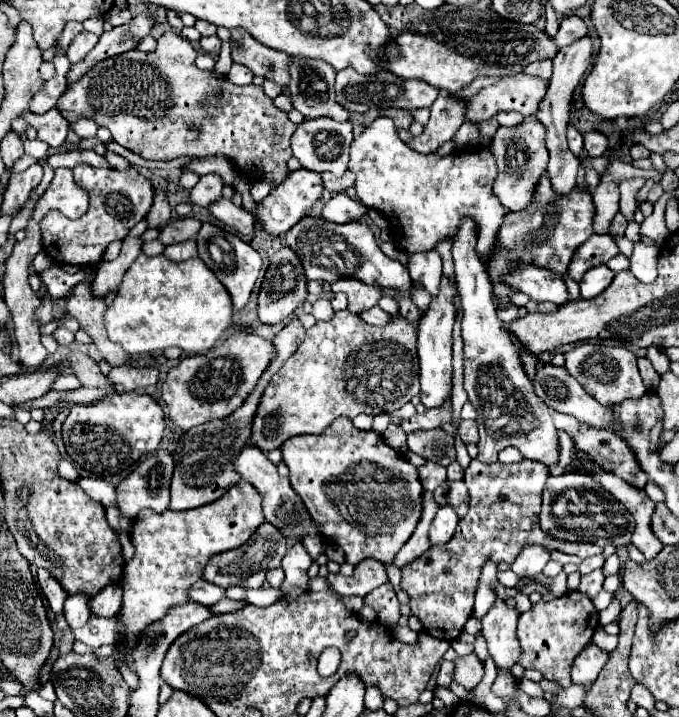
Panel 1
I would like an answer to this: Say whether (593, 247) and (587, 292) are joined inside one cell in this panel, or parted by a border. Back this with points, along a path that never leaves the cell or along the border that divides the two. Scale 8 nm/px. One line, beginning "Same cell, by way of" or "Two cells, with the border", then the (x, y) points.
Two cells, with the border (579, 283), (581, 282), (583, 275), (589, 269), (592, 269), (593, 267), (599, 265), (606, 264)

